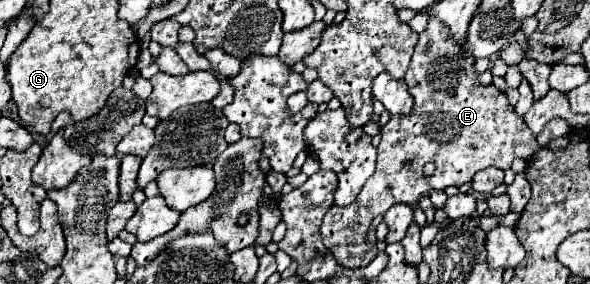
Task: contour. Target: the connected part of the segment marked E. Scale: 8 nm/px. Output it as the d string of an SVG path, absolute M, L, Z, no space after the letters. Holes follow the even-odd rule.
M430 16L428 28L420 34L404 80L410 88L410 96L414 98L412 112L406 116L392 116L390 122L382 126L382 142L378 146L376 172L372 174L368 184L364 184L356 202L342 208L332 206L326 212L322 228L320 228L324 246L334 254L338 264L346 268L364 268L374 260L378 250L374 244L368 242L368 228L372 220L376 216L382 216L394 204L418 206L420 198L428 196L424 194L424 182L428 190L446 190L448 186L462 186L470 182L474 174L480 170L486 170L490 166L508 170L514 158L528 160L540 148L536 142L536 136L528 132L526 122L520 116L516 116L514 106L510 106L506 94L494 88L492 84L482 86L478 82L478 72L474 70L472 52L468 52L462 44L452 44L452 34L448 32L448 26L440 24L436 16ZM426 162L434 162L436 170L432 176L424 178L422 168Z

